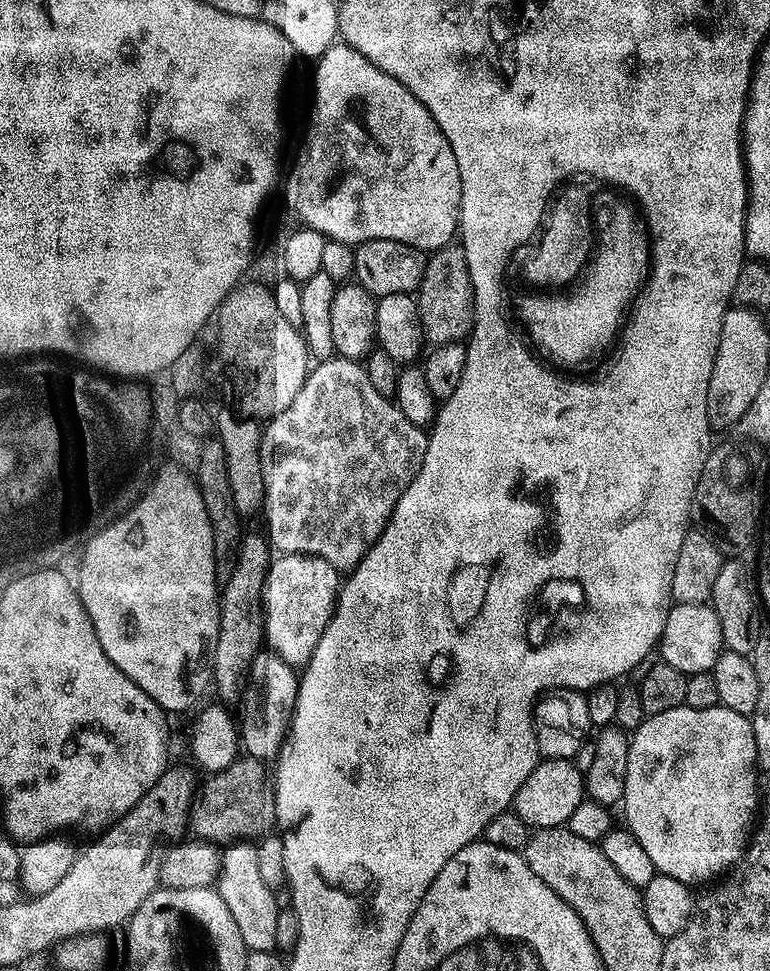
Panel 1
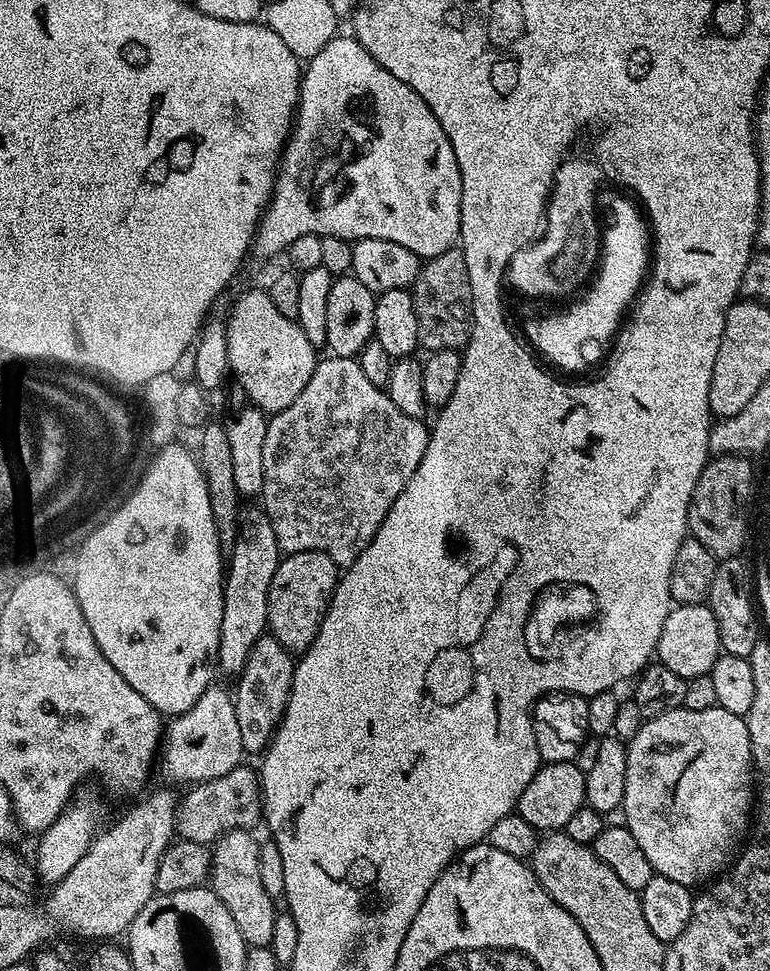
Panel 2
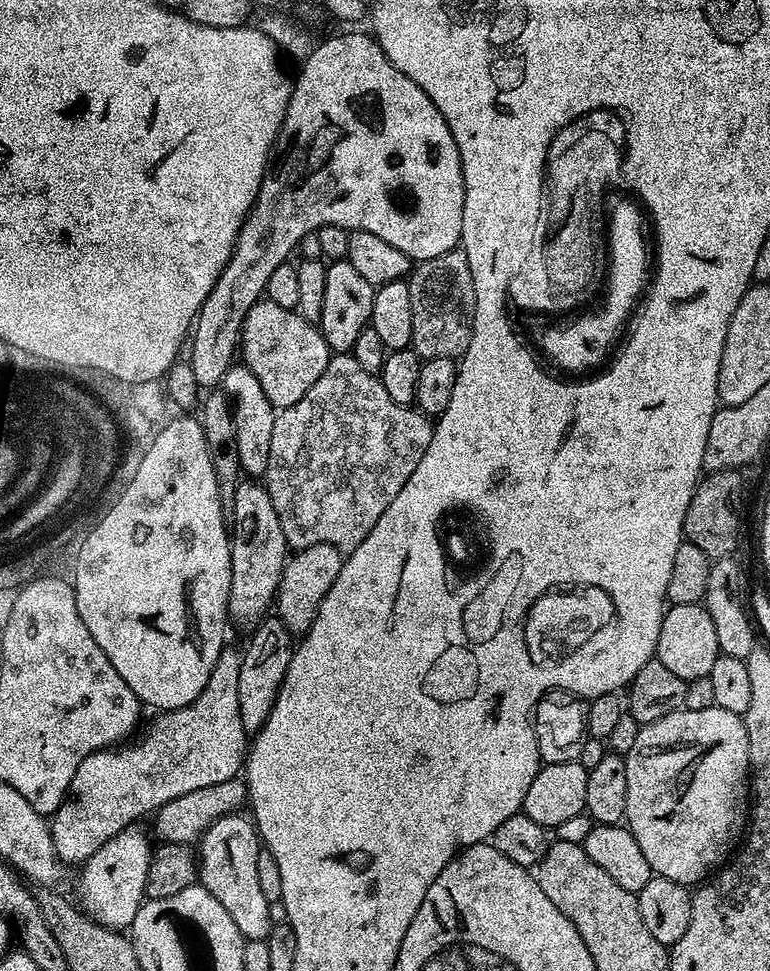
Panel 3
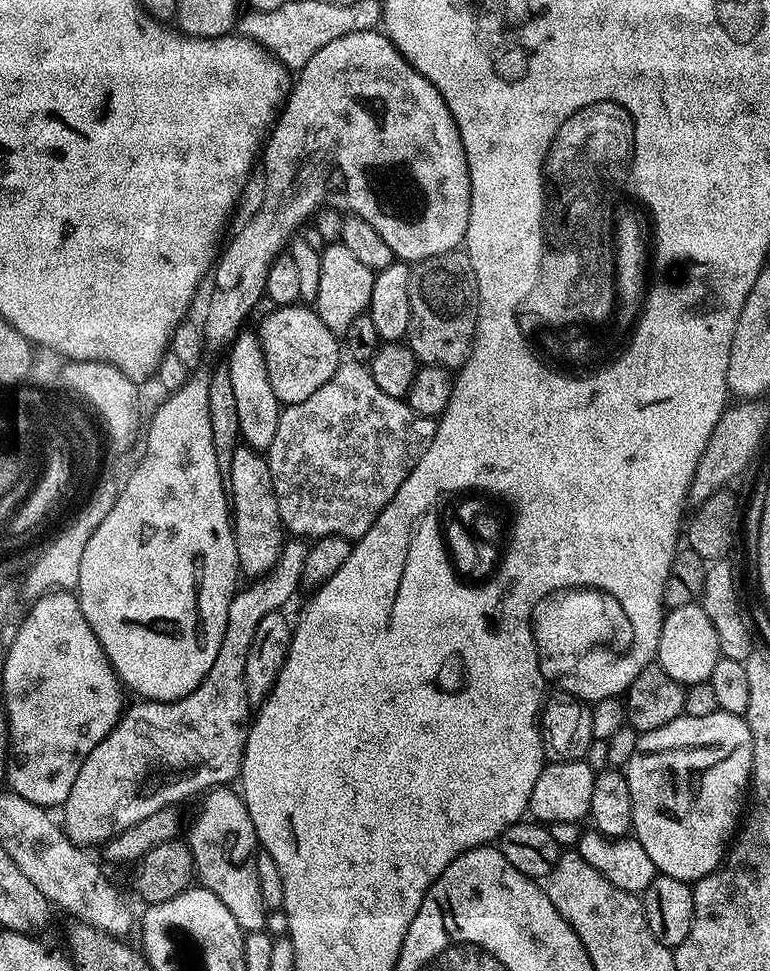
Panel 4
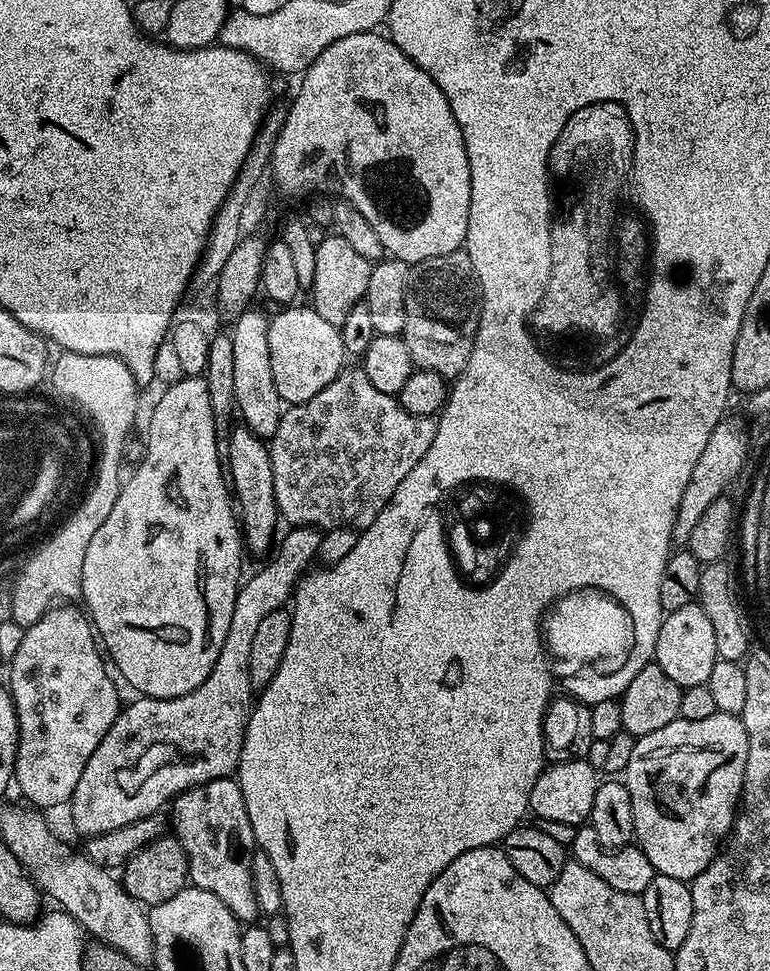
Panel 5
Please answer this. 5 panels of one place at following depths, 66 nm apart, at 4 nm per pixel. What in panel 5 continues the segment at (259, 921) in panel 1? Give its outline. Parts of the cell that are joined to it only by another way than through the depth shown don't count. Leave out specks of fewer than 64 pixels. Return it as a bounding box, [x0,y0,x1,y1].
[170,778,261,921]

